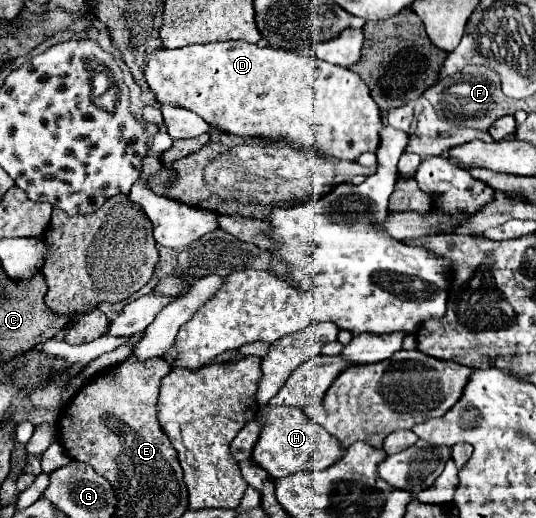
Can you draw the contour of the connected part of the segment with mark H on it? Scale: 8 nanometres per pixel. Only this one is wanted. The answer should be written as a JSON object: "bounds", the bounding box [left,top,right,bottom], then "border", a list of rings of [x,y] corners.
{"bounds":[252,406,344,478],"border":[[[264,406],[260,408],[264,418],[260,438],[254,444],[252,460],[264,468],[272,478],[284,478],[300,470],[322,470],[336,464],[344,456],[344,446],[318,422],[310,422],[302,408],[290,406]]]}

